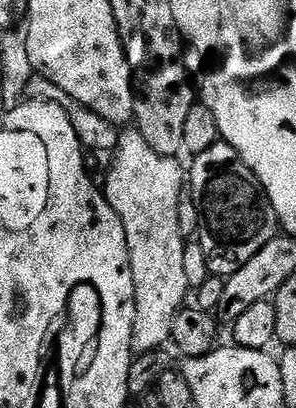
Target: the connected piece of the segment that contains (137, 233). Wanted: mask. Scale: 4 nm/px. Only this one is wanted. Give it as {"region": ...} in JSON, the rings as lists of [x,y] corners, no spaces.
{"region":[[[133,125],[119,129],[117,145],[109,159],[111,163],[103,192],[124,227],[135,309],[132,349],[134,354],[141,355],[170,340],[172,321],[184,306],[190,290],[183,268],[187,243],[179,233],[178,223],[179,193],[185,182],[185,169],[176,158],[153,152]]]}

